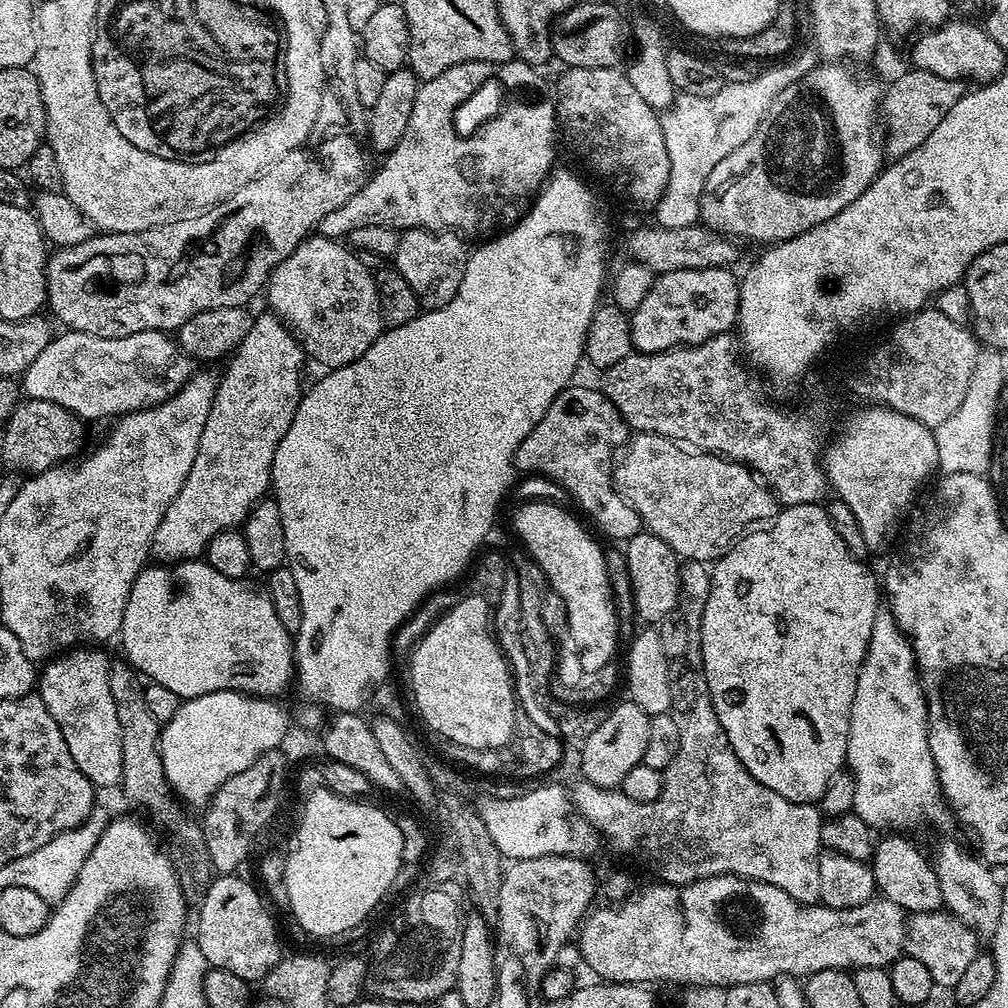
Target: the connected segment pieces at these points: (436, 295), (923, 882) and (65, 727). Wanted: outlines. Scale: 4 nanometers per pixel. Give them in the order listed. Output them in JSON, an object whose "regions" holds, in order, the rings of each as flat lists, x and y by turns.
{"regions":[[[406,228,400,232,394,266,406,278,410,290,418,294,421,309,446,306,458,294,466,274,470,248,464,245,465,237,454,232,431,232,428,228]],[[884,834,876,841,876,849,870,861,876,891,883,899,897,904,905,913,939,912,944,908,942,886,938,886,938,874,934,874,931,859,916,849,916,844,904,834]],[[76,646,43,665,38,676,38,694,42,702,46,702,46,710,54,714,54,722,58,722,58,730,62,730,62,738,66,738,66,746,70,746,70,754,74,762,78,762,78,770,90,778,97,789,112,788,124,779,122,774,122,734,118,722,118,710,114,706,114,698,110,694,110,678,108,677,109,657,104,657,96,646]]]}

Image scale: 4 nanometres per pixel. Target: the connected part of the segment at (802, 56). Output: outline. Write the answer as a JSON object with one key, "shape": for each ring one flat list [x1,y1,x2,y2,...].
{"shape":[[815,51,798,52,783,62,765,67,768,68,765,72,749,80,724,83,718,94,699,96,679,93,672,107,663,109,660,125,666,138,666,154,670,154,670,182,666,182,662,198,654,205,655,223,659,227,690,226,700,220,700,195,704,193,714,166,718,166,726,154,734,154,742,142,750,142,774,98,778,98,786,86,797,84,811,68,816,67,818,56]]}

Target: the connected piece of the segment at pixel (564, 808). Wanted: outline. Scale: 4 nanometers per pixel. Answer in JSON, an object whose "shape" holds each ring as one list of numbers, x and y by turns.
{"shape":[[550,783,543,787,528,790,522,798,487,797,480,800,478,811,503,859,511,862,543,856,592,858,602,845,600,833,576,809,567,787]]}

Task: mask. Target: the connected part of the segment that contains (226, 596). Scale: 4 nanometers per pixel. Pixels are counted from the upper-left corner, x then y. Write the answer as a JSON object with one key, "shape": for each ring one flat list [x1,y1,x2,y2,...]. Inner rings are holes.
{"shape":[[200,558,172,562,167,566,156,566,160,568,152,567,146,566,140,571,126,602,118,640,124,643,125,654,123,655,127,663,131,664,141,677,147,678,158,686,167,686,169,690,174,690,174,694,178,694,184,700,193,700,196,696,211,692,243,692,249,696,280,698,280,695,287,690,288,683,291,685,294,680,294,640,286,630,286,626,282,626,282,621,278,619,278,613,274,610,274,602,268,597,267,591,263,587,255,588,254,585,248,584,247,579,226,578,226,574,218,574,218,570,214,570]]}

